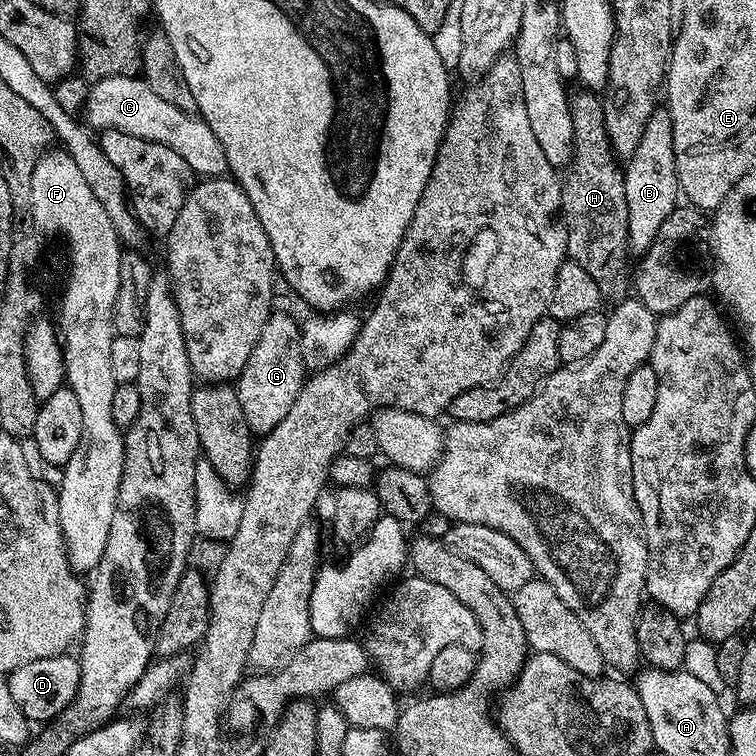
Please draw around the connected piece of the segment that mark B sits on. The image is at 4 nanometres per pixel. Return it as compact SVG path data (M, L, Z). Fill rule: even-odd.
M657 110L650 114L646 130L642 130L642 138L638 138L638 150L627 157L624 185L628 211L628 247L633 253L642 254L652 245L662 222L670 218L682 196L674 166L674 136L667 110Z

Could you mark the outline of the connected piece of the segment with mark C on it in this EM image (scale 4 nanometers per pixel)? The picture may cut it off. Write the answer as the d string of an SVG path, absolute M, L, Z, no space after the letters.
M111 76L95 81L89 87L88 99L84 101L82 120L92 130L109 128L122 134L134 134L134 138L146 138L150 142L170 146L174 154L182 154L197 177L220 178L228 172L226 150L222 150L222 142L218 142L214 130L210 130L199 115L178 106L170 106L170 102L158 98L158 94L154 94L154 90L150 90L142 78Z

